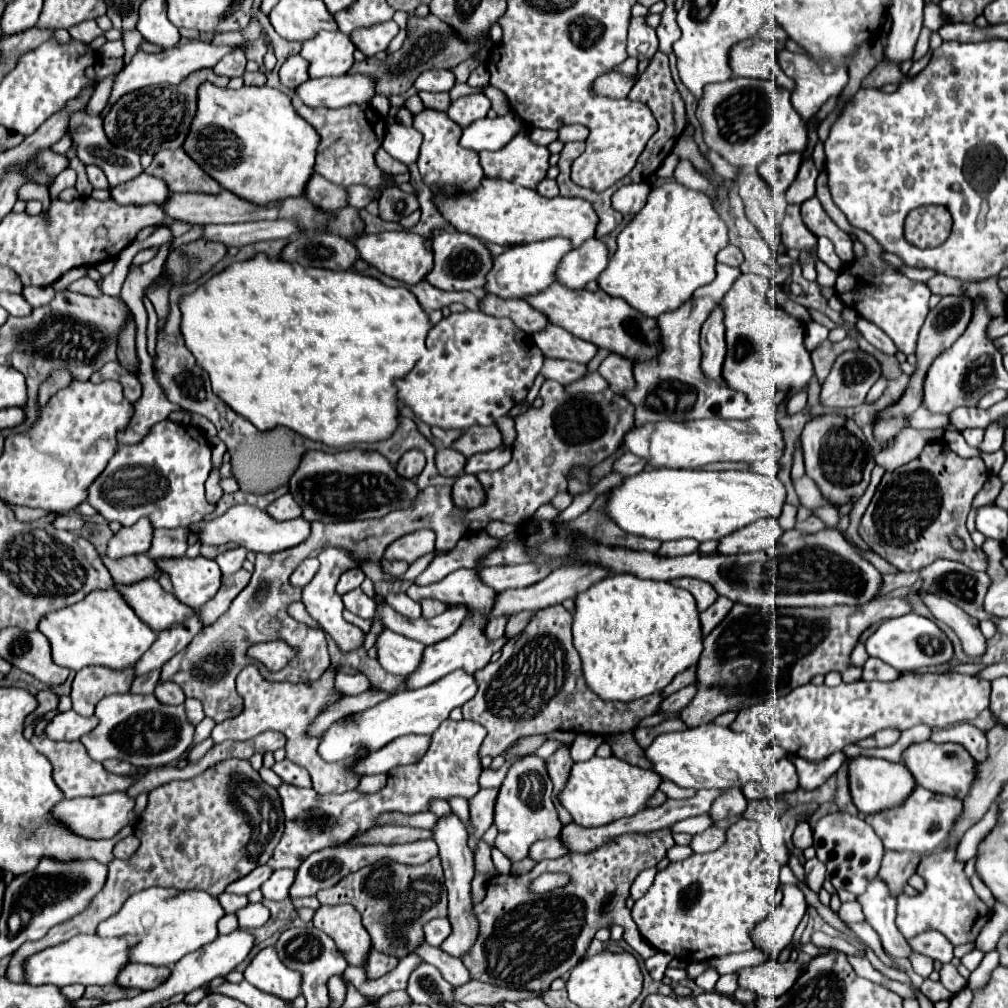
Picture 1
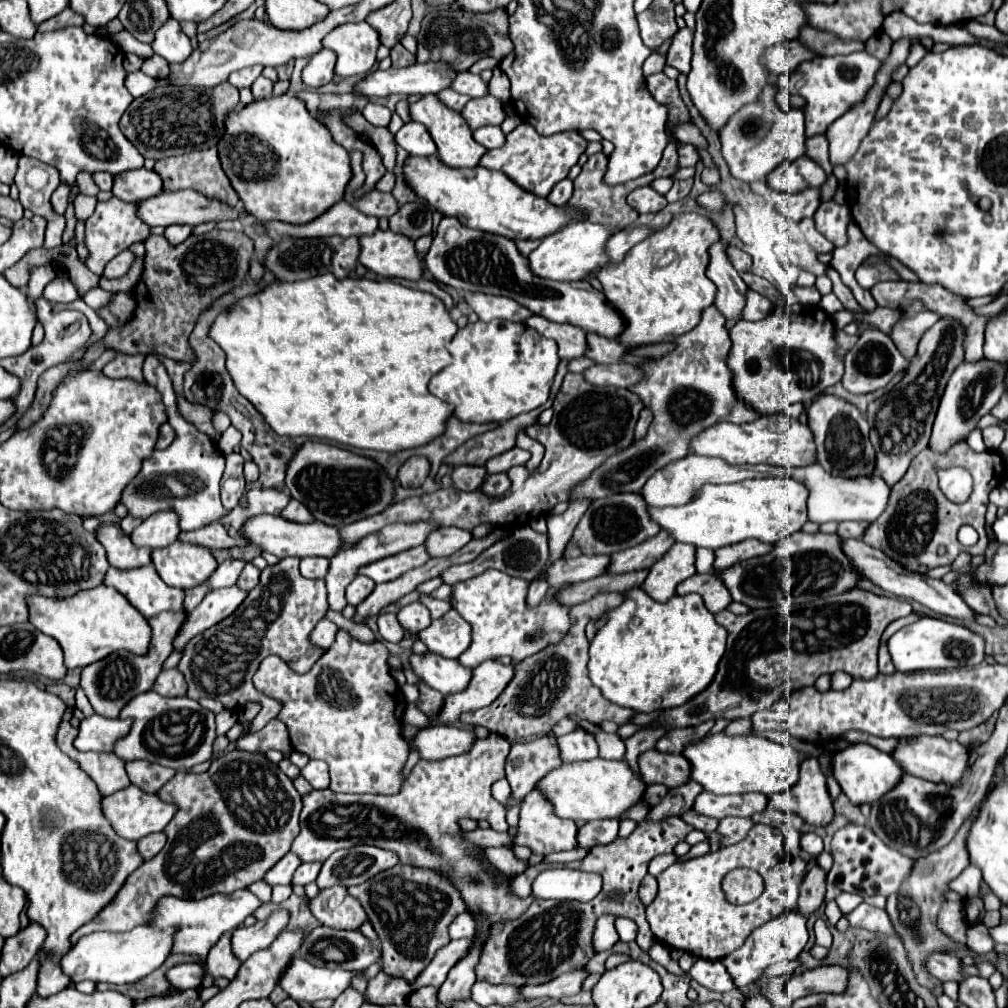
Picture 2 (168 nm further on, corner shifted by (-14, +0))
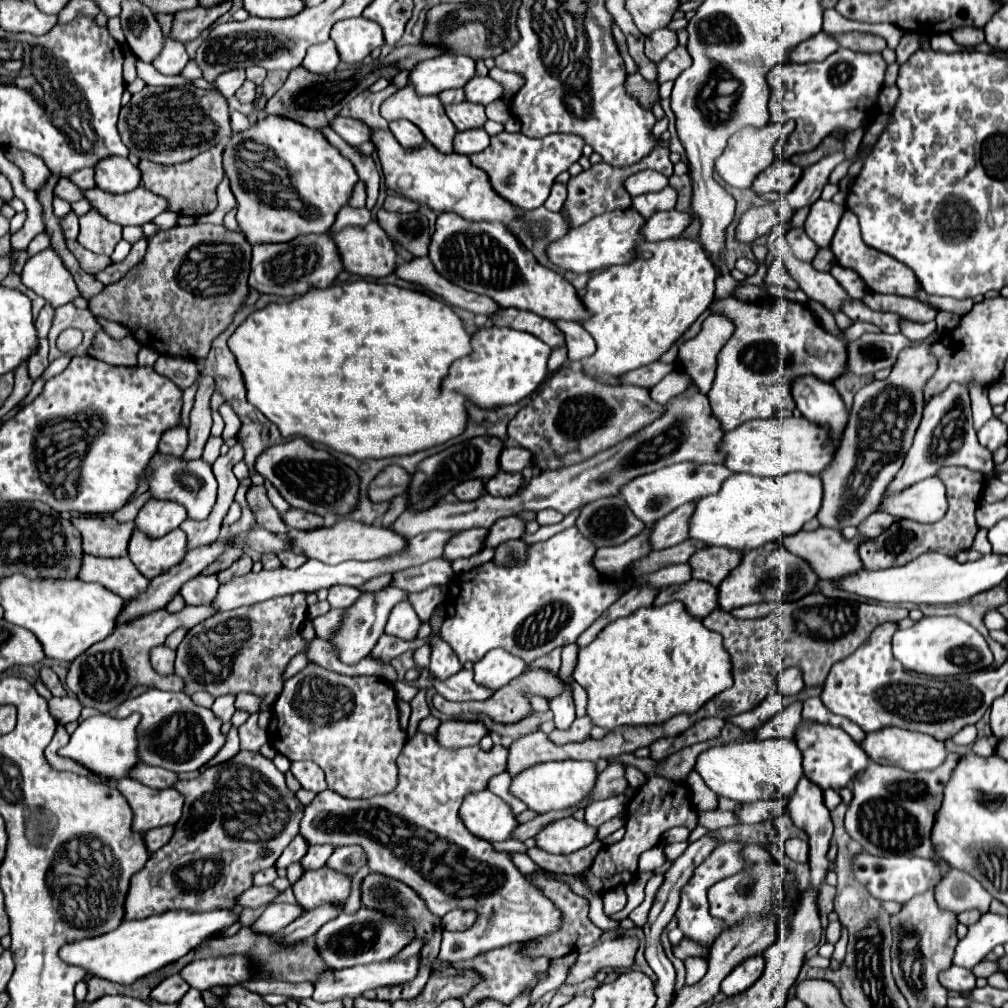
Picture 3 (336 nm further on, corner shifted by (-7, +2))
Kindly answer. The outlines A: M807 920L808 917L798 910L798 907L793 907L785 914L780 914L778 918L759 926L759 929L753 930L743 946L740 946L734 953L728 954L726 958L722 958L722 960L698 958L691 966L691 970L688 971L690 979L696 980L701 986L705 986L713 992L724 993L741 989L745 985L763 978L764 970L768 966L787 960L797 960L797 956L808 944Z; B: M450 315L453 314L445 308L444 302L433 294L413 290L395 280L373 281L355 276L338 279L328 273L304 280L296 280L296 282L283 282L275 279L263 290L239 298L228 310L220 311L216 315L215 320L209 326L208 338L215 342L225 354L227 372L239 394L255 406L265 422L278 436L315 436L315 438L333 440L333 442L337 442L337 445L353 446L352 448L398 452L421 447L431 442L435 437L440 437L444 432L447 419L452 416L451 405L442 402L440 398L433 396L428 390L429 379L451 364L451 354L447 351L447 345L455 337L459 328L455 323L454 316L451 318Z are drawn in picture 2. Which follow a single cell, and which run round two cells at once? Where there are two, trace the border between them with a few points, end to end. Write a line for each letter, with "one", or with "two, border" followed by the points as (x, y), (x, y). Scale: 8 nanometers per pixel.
A: two, border (721, 960), (725, 971), (737, 988)
B: one

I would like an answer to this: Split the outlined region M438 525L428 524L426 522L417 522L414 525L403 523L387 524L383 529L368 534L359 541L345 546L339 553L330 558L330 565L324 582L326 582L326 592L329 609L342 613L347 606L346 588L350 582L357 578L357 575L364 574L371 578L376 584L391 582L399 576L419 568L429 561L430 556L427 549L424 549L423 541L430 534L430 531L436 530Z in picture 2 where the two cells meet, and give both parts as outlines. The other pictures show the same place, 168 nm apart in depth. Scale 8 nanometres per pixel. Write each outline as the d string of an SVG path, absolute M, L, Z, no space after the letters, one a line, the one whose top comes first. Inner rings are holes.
M417 522L414 525L406 525L403 523L387 524L387 526L378 532L368 534L368 536L360 538L359 541L345 546L339 553L334 554L330 558L329 570L324 578L329 609L331 608L335 612L343 612L348 604L346 588L351 581L357 578L359 572L367 564L372 564L372 562L377 562L377 560L387 558L387 556L394 556L395 554L399 554L399 552L423 545L423 541L430 534L430 531L436 530L436 528L438 528L438 525L432 525L426 522Z
M420 545L416 548L399 552L394 556L387 556L387 558L382 558L377 562L372 562L372 564L367 564L359 574L364 574L371 578L376 584L382 584L399 578L409 570L423 566L429 559L430 556L427 553L427 549Z

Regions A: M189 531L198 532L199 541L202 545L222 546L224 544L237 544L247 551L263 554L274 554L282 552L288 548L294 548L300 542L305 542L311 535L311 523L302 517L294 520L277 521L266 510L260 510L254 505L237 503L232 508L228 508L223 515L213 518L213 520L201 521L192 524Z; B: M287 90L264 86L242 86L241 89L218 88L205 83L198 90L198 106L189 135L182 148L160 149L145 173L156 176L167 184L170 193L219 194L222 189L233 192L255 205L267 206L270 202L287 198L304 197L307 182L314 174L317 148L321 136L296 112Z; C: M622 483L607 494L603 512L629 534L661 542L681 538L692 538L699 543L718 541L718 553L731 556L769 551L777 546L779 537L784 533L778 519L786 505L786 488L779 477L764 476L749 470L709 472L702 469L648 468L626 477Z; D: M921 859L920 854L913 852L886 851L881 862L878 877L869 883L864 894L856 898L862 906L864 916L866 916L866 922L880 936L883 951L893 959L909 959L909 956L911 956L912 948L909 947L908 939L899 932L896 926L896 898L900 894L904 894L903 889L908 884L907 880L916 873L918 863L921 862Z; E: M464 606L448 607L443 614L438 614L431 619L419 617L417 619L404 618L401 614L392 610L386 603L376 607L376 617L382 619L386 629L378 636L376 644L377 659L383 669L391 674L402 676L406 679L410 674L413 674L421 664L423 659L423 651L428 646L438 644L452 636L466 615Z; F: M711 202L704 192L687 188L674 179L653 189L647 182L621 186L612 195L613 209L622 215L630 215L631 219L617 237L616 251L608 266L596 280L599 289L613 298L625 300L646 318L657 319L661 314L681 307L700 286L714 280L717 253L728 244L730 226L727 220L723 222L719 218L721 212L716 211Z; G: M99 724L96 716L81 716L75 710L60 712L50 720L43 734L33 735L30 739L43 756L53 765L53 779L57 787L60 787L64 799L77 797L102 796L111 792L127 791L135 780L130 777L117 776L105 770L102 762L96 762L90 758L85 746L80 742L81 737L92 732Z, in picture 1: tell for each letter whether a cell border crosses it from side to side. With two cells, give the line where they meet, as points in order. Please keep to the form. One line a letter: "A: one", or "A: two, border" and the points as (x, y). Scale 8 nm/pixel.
A: one
B: two, border (181, 148), (219, 184), (221, 189)
C: two, border (777, 519), (773, 517), (760, 517), (717, 540)
D: two, border (877, 877), (887, 887), (895, 898)
E: two, border (386, 629), (388, 628), (413, 640), (420, 641), (426, 646)
F: two, border (651, 189), (644, 205), (637, 213), (631, 216)
G: two, border (44, 733), (56, 740), (79, 741)

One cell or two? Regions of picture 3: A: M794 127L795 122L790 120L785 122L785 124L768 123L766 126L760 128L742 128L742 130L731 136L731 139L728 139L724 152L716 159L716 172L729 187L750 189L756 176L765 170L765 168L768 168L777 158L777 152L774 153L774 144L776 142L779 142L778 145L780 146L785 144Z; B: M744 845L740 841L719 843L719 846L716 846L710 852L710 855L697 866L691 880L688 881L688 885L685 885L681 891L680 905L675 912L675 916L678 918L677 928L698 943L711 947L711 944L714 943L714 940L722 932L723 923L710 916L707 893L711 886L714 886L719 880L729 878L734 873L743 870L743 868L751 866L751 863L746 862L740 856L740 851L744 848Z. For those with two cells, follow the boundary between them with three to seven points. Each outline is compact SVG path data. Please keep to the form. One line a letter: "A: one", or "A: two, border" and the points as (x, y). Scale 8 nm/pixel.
A: one
B: one

